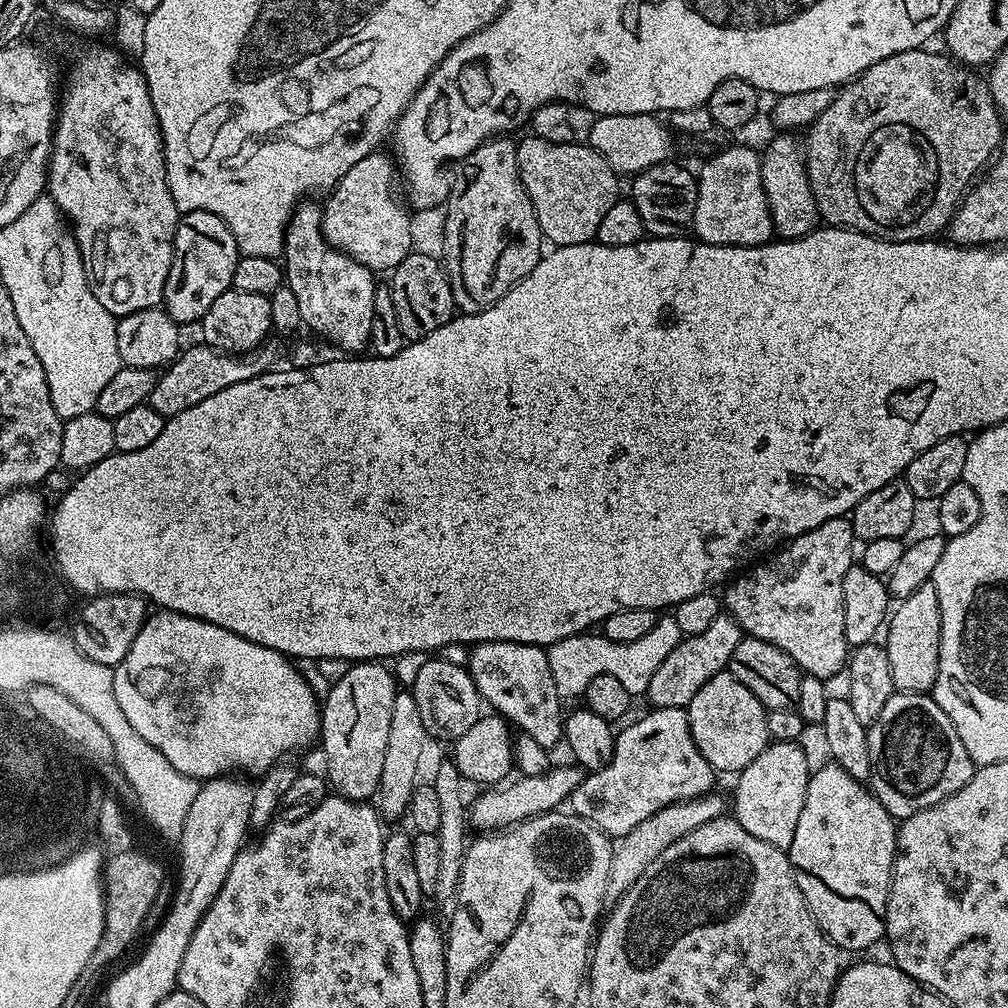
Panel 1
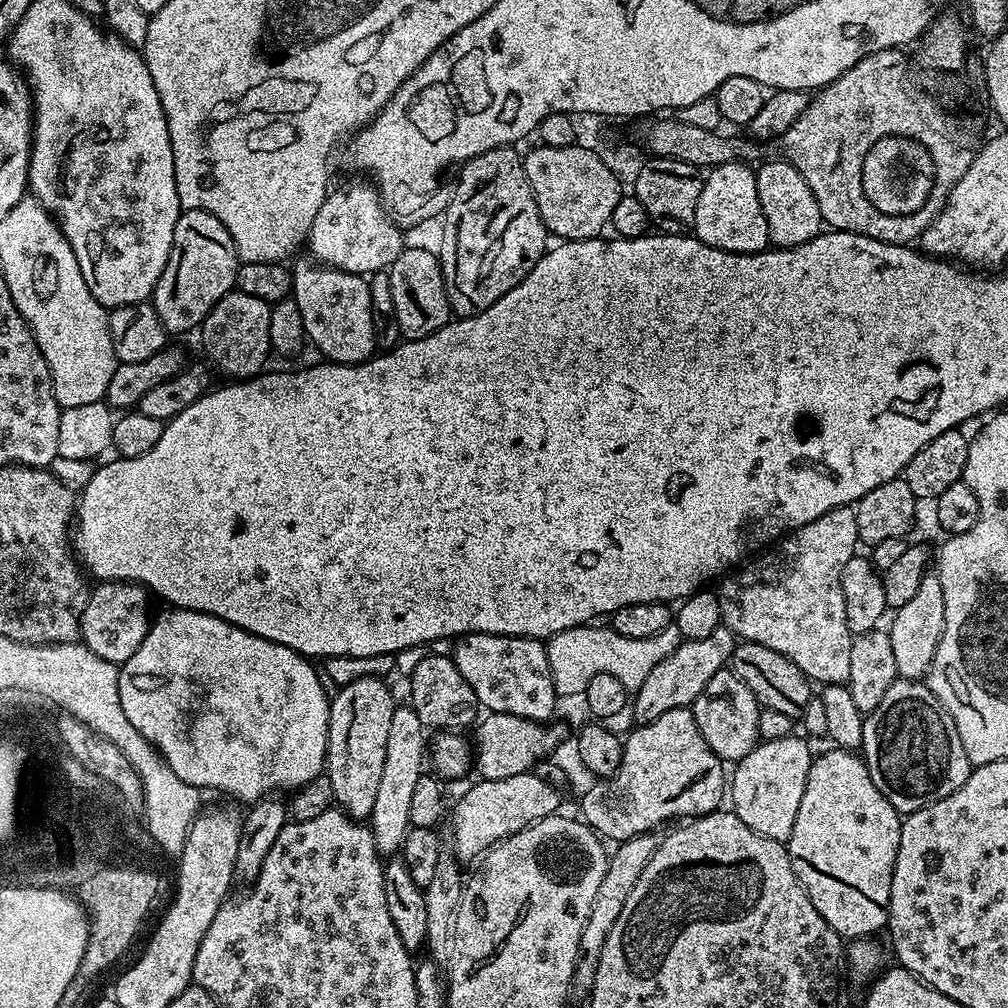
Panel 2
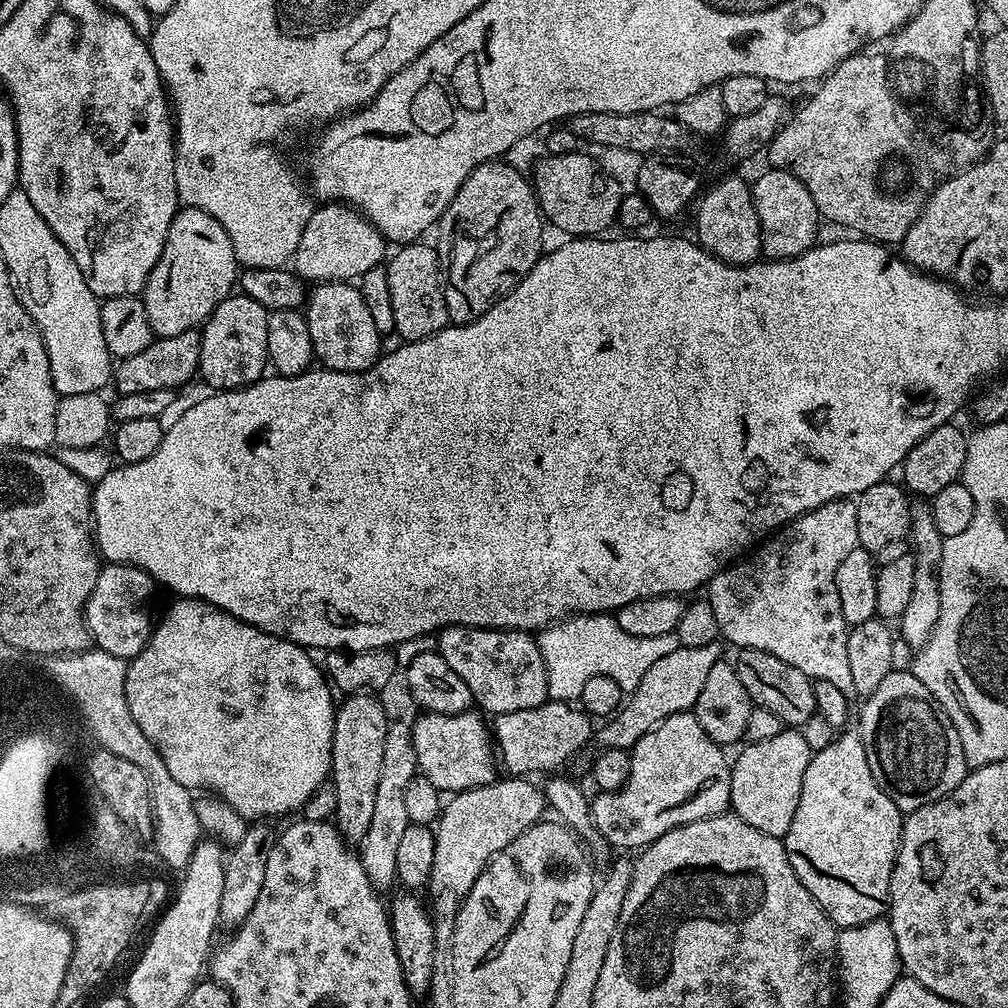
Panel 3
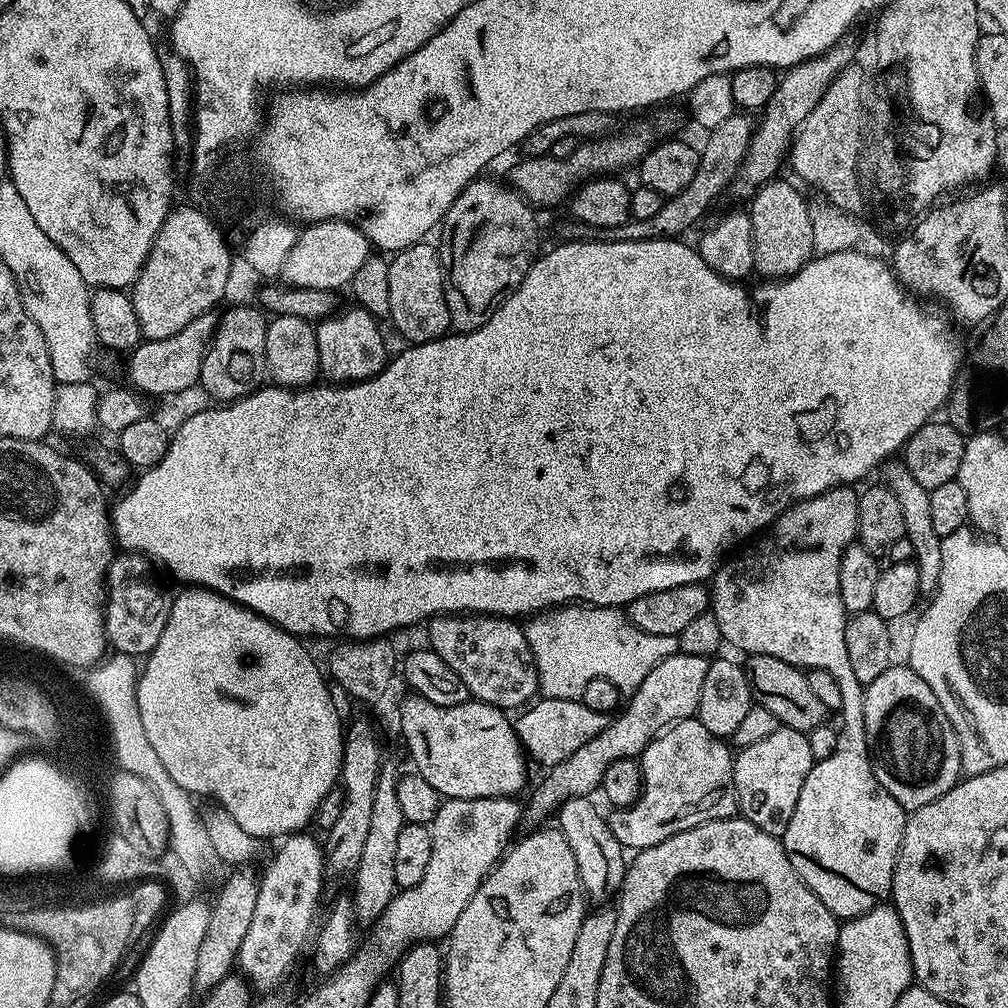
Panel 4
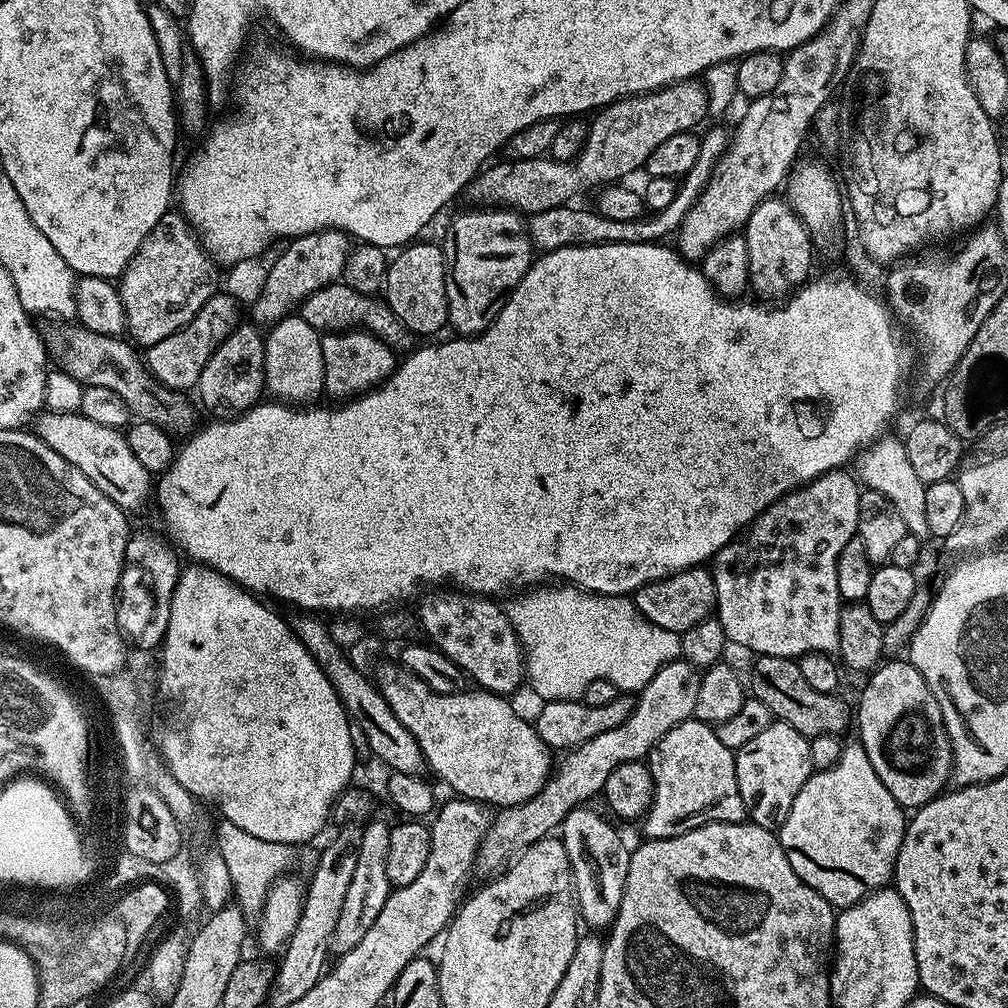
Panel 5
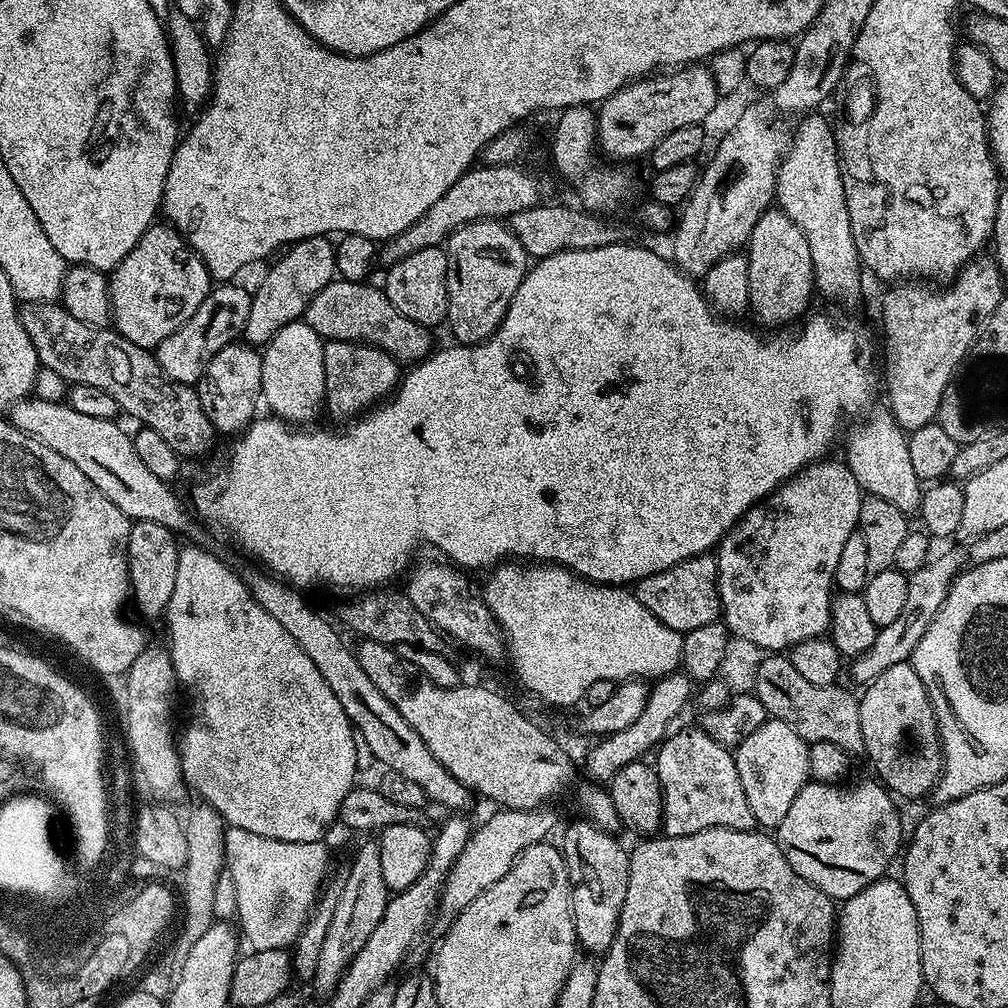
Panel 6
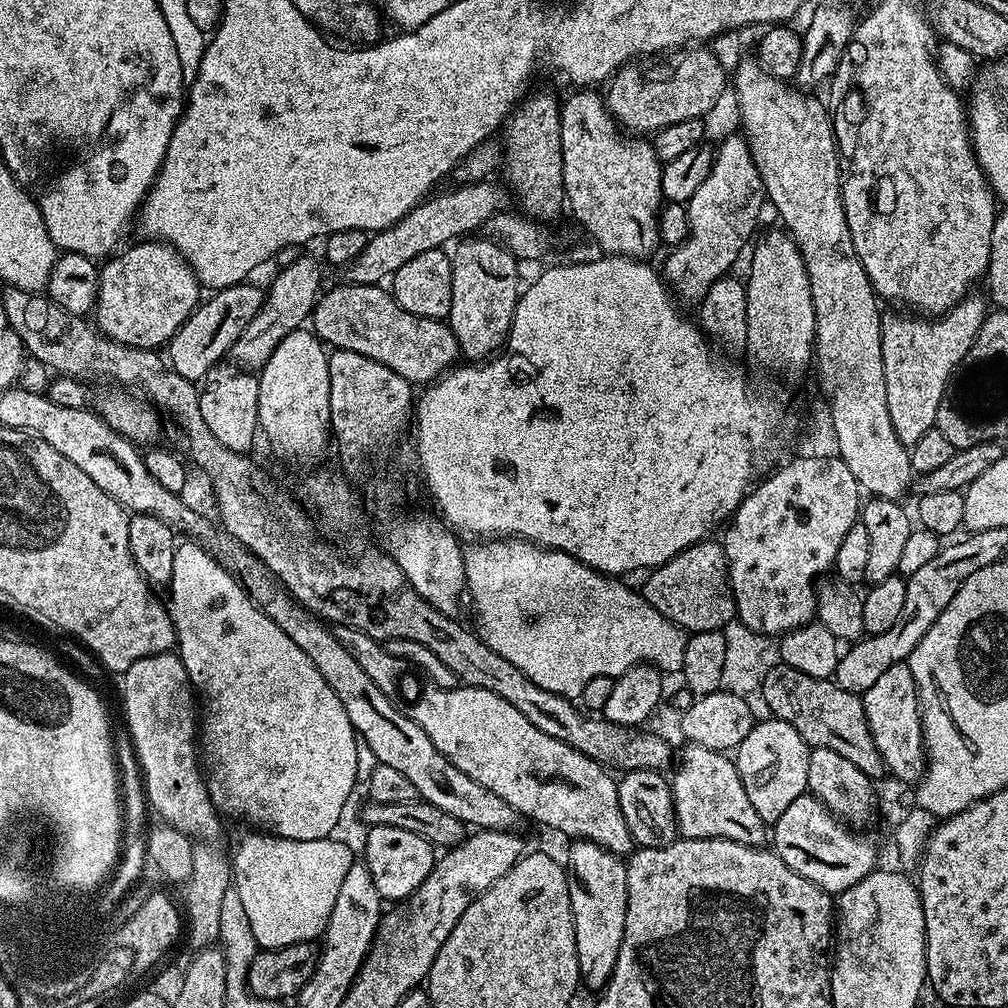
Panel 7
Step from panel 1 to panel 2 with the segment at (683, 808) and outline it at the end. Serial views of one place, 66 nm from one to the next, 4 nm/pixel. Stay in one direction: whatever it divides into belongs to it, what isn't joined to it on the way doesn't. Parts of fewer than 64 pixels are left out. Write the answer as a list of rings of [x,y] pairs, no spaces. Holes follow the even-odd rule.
[[[655,831],[642,832],[629,840],[619,841],[611,849],[608,857],[608,869],[602,878],[602,886],[598,886],[598,898],[594,898],[590,918],[586,924],[586,930],[582,932],[580,939],[580,958],[576,962],[576,974],[574,977],[577,985],[591,985],[594,974],[598,970],[598,958],[602,954],[602,946],[606,942],[606,934],[618,920],[618,914],[622,914],[622,906],[626,906],[626,898],[630,890],[634,890],[634,882],[642,878],[642,870],[646,870],[646,862],[654,854],[658,843]]]

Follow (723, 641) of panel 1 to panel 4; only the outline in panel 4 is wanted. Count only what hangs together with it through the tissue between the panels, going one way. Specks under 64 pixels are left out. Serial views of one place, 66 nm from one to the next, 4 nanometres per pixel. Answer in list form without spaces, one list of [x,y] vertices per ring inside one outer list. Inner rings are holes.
[[[682,651],[666,658],[666,662],[658,662],[658,666],[654,666],[654,670],[646,674],[642,686],[638,686],[638,690],[627,697],[619,715],[609,719],[602,734],[590,738],[590,742],[574,750],[570,758],[560,764],[551,765],[552,781],[549,782],[548,789],[537,798],[537,810],[548,812],[553,807],[553,811],[558,801],[564,797],[592,794],[592,791],[600,788],[610,762],[639,757],[644,747],[656,739],[665,728],[675,724],[677,720],[695,717],[699,710],[699,699],[709,663],[709,657]]]

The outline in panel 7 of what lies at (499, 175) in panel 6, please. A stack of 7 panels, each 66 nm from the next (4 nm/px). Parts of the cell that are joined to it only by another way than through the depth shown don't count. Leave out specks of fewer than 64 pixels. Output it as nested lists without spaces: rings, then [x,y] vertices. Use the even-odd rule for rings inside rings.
[[[494,180],[457,185],[453,189],[425,199],[394,226],[369,235],[366,250],[362,250],[362,254],[358,254],[358,258],[351,260],[343,269],[343,279],[349,284],[383,285],[392,274],[397,272],[398,267],[410,262],[415,255],[445,247],[446,242],[465,237],[473,233],[470,231],[474,229],[477,231],[483,227],[486,218],[492,217],[494,213],[501,212],[507,207],[507,189],[501,183],[500,185],[494,183]]]

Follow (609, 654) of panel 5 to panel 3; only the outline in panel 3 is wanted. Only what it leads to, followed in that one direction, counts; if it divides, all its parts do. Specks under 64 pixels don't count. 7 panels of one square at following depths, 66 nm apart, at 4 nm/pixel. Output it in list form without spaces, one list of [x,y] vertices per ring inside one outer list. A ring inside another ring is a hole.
[[[577,614],[541,631],[540,653],[548,671],[548,695],[556,702],[572,702],[582,694],[582,686],[595,676],[614,678],[626,694],[632,693],[650,671],[650,666],[666,654],[682,647],[675,632],[654,634],[654,638],[634,638],[608,614]]]

